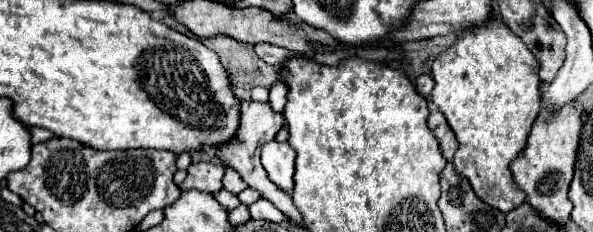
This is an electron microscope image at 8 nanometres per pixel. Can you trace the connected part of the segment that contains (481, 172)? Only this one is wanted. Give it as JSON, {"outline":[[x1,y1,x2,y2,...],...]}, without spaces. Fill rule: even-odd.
{"outline":[[492,17,482,29,462,31,458,41,448,47,432,65,432,77,436,81,430,99,444,113,448,125,452,127,458,139,458,151,454,155,456,169,470,181,474,193,488,203,490,207,500,209,502,213,512,211,514,207,526,201,526,193,514,183,510,163,524,149,530,127,540,113,540,77,538,61,528,51,528,47,496,17]]}

